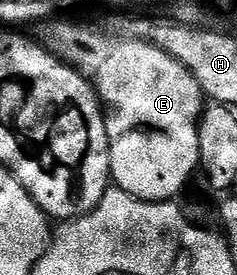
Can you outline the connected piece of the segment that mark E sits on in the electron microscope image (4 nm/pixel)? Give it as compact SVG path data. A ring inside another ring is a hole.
M60 20L52 32L56 37L50 43L51 51L65 64L81 72L100 96L106 113L104 121L110 146L111 183L139 200L175 201L176 195L191 182L192 175L195 172L197 175L200 168L200 118L204 114L206 97L194 74L170 58L170 54L158 50L158 46L107 31L99 32L88 24Z

